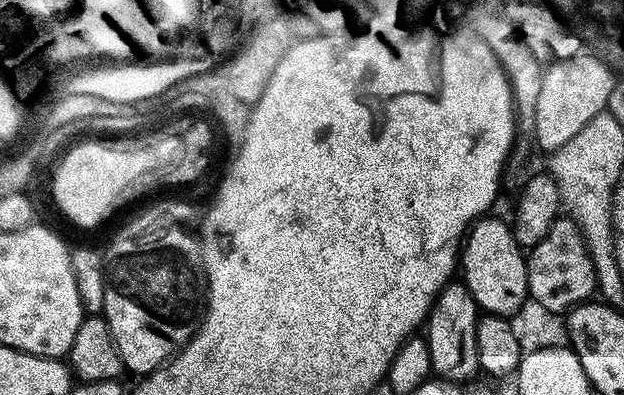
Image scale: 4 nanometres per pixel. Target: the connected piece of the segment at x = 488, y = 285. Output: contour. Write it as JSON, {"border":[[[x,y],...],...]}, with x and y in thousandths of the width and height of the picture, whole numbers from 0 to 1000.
{"border":[[[779,544],[758,562],[736,633],[736,701],[758,752],[766,785],[792,803],[816,808],[848,752],[843,643],[825,605],[817,562]]]}

